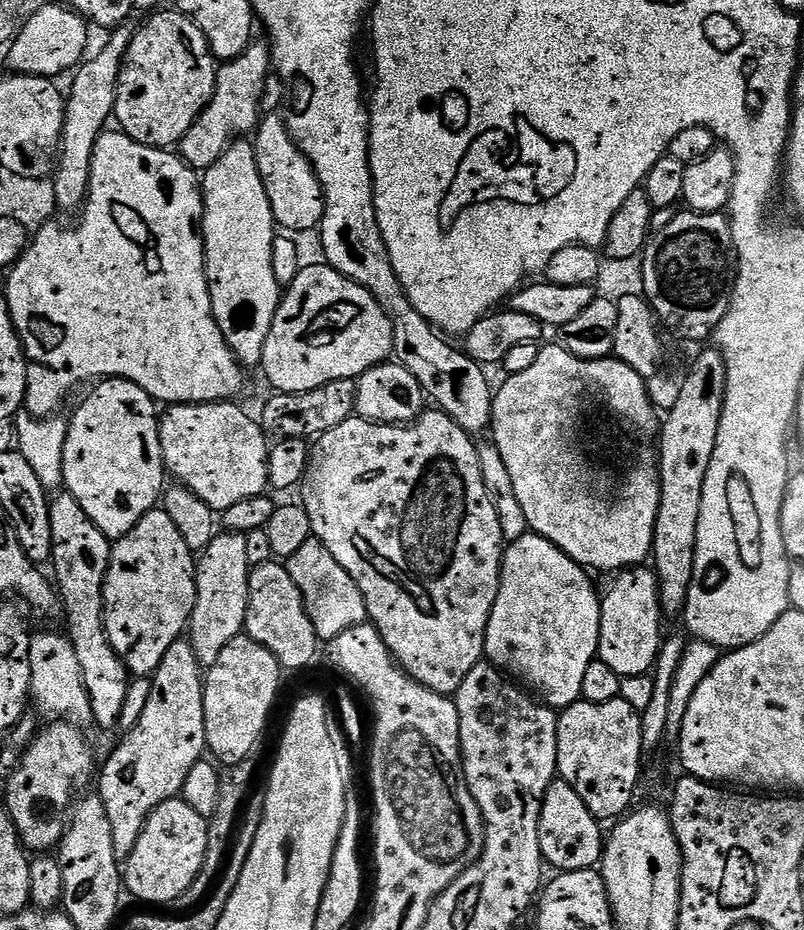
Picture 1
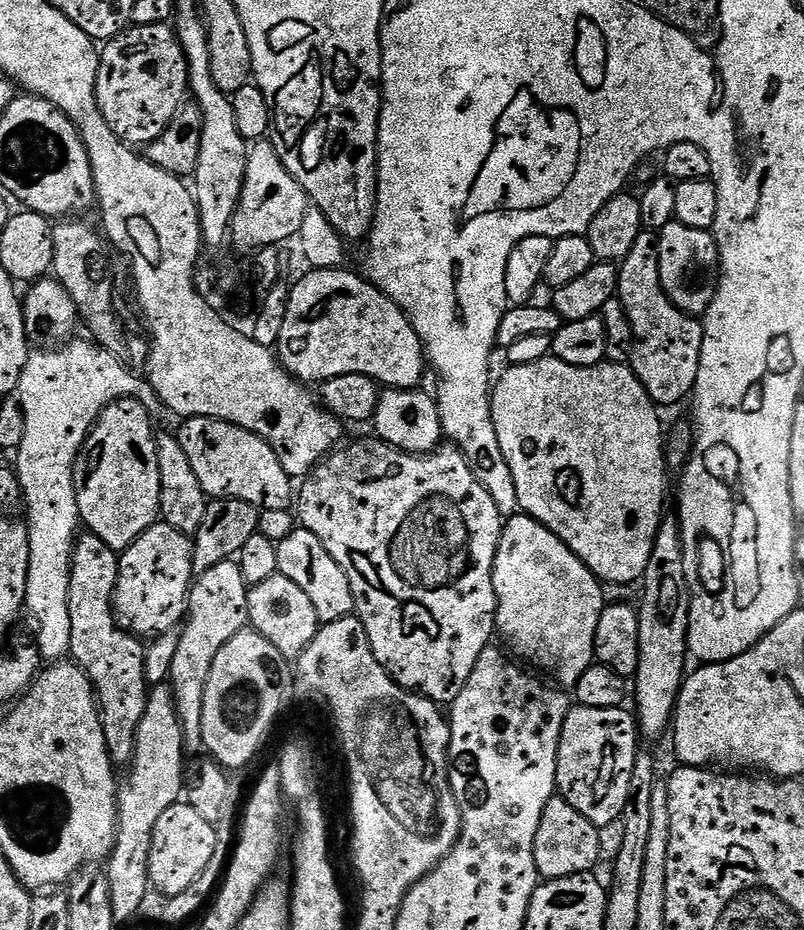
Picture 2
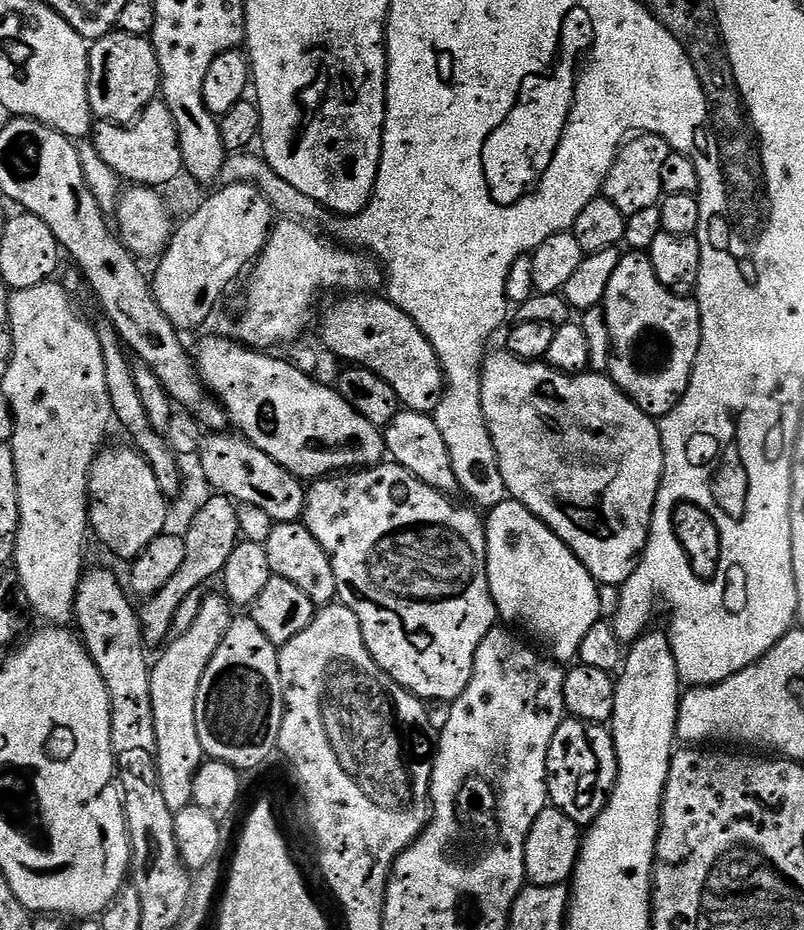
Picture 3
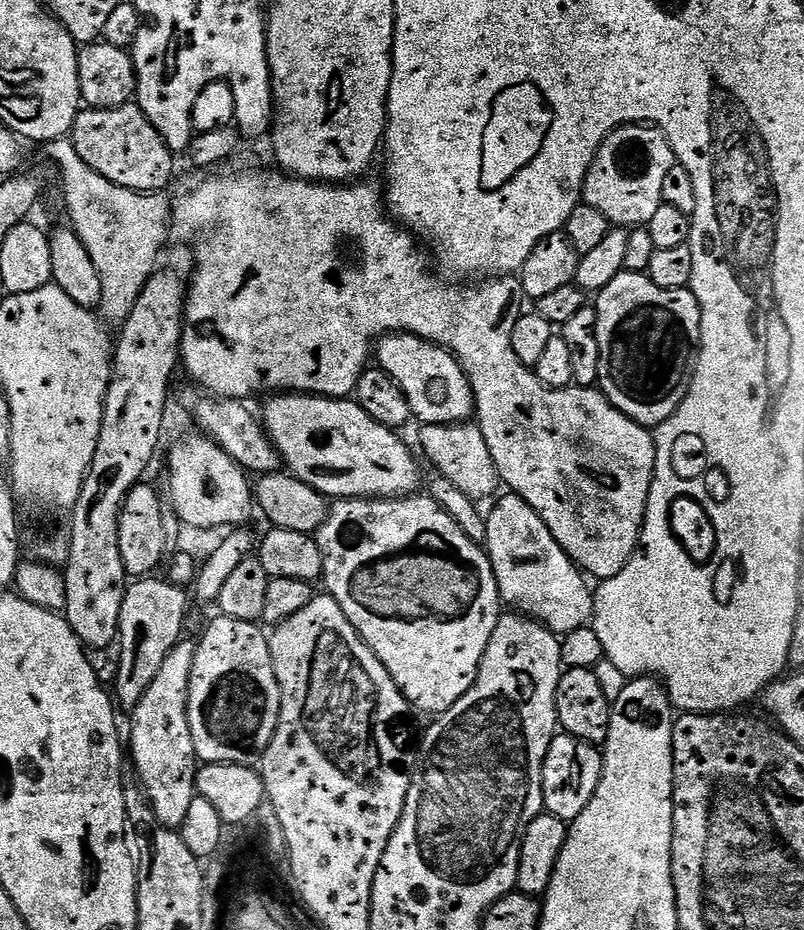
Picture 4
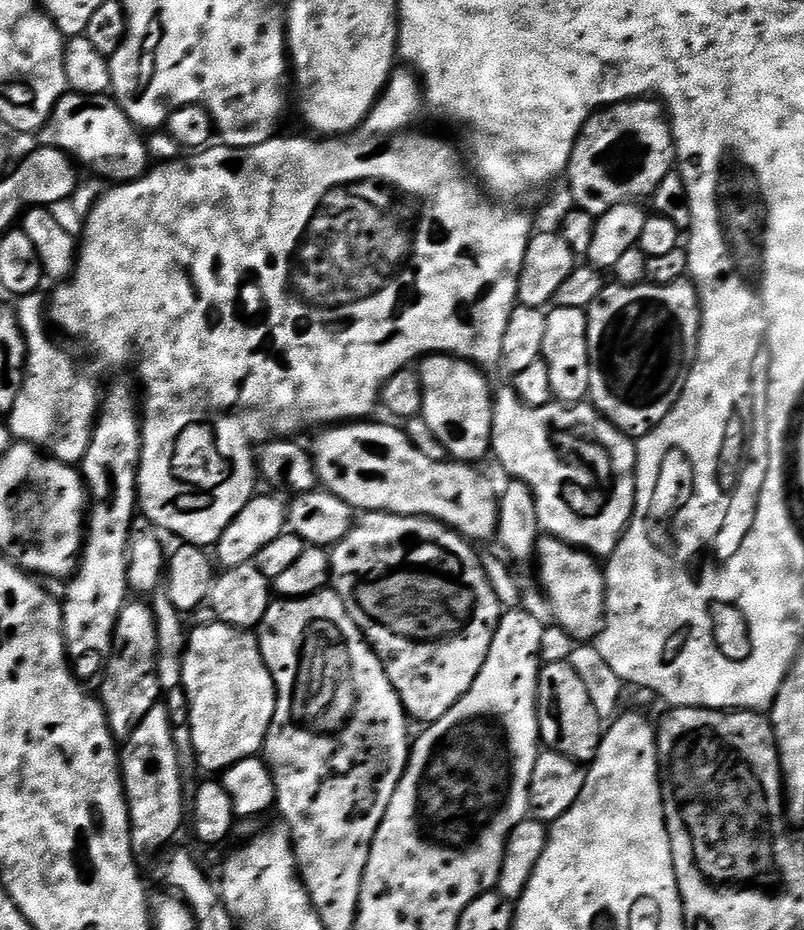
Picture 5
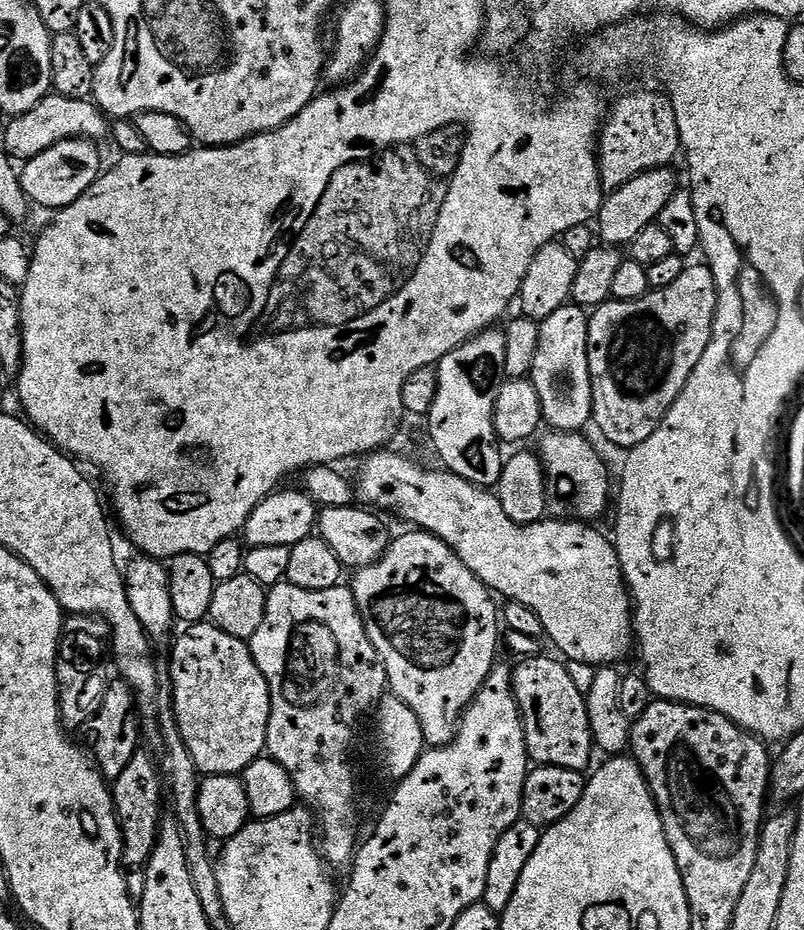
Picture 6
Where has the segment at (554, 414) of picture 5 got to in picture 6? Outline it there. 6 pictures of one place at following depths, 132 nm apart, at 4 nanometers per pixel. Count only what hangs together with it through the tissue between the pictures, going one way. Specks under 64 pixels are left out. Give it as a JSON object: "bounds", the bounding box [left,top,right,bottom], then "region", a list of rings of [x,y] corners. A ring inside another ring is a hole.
{"bounds":[538,430,614,522],"region":[[[548,430],[539,440],[538,455],[548,485],[548,512],[561,520],[596,522],[608,508],[608,495],[611,492],[613,495],[614,480],[608,477],[608,468],[595,446],[580,432]]]}

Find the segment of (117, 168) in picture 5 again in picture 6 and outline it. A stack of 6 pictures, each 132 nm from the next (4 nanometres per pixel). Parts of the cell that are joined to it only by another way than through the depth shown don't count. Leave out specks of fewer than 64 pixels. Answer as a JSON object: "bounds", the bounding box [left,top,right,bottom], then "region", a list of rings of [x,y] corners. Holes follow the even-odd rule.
{"bounds":[2,94,110,162],"region":[[[55,94],[44,96],[42,102],[34,106],[34,110],[26,110],[26,114],[13,116],[7,122],[9,124],[4,128],[2,148],[16,162],[33,160],[38,154],[42,154],[42,150],[50,150],[50,146],[63,140],[100,142],[110,132],[109,117],[91,99],[79,100]]]}

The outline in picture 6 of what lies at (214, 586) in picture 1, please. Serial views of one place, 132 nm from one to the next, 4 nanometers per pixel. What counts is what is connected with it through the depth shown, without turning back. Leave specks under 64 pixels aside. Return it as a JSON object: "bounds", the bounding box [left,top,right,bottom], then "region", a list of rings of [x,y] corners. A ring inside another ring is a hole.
{"bounds":[111,750,166,898],"region":[[[140,750],[134,758],[130,758],[130,766],[126,766],[126,770],[122,770],[122,774],[118,774],[118,778],[111,785],[112,801],[116,807],[116,817],[120,819],[120,833],[124,839],[123,865],[128,870],[136,868],[136,872],[127,873],[128,895],[133,898],[144,894],[144,873],[140,869],[148,863],[160,833],[160,807],[166,804],[166,788],[160,782],[162,783],[162,772],[157,761],[152,761],[144,750]]]}

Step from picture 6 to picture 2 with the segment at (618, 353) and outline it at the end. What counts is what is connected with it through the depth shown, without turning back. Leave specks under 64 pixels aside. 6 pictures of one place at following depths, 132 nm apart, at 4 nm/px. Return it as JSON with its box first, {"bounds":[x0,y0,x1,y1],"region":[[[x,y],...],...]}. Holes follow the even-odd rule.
{"bounds":[616,230,703,406],"region":[[[645,230],[638,234],[634,246],[626,258],[619,261],[620,281],[616,287],[618,299],[630,318],[632,354],[630,367],[638,382],[646,386],[646,394],[658,406],[676,404],[680,399],[691,397],[698,378],[698,362],[702,358],[703,323],[697,317],[687,316],[662,290],[658,270],[658,236],[655,231]]]}

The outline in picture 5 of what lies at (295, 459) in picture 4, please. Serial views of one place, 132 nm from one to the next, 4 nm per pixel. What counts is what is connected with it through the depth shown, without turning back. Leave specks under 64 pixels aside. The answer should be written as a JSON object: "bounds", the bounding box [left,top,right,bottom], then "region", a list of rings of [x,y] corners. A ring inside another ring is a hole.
{"bounds":[310,422,500,540],"region":[[[341,422],[325,427],[315,433],[316,441],[310,444],[310,455],[316,467],[316,479],[327,491],[361,513],[389,512],[395,516],[427,516],[438,520],[460,533],[465,540],[493,539],[500,517],[497,493],[492,493],[492,484],[479,472],[479,467],[468,462],[457,462],[451,458],[435,460],[426,458],[418,446],[414,446],[411,435],[395,423],[368,424],[372,422]]]}

